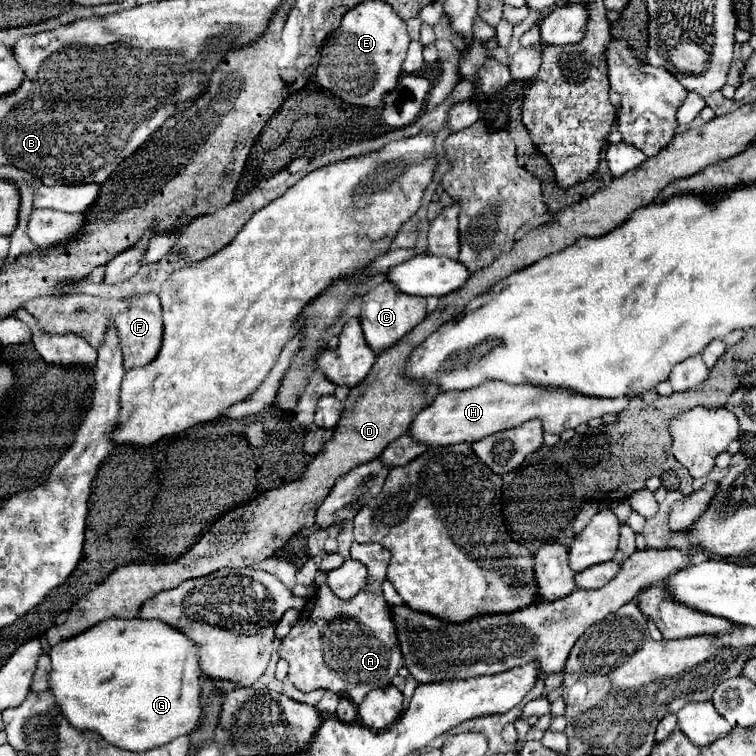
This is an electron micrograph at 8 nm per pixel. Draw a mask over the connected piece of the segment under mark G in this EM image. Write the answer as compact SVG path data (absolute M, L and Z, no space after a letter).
M109 618L49 652L51 692L75 728L101 734L117 748L145 752L197 728L201 718L199 648L161 620Z

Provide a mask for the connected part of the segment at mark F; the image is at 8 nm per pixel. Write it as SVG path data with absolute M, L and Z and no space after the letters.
M83 294L71 298L51 298L41 296L33 298L25 304L25 310L39 322L39 326L51 334L77 334L83 336L93 348L99 348L105 340L105 330L109 324L117 328L117 336L121 340L123 366L131 370L133 366L145 366L159 354L163 340L163 320L161 320L161 302L157 294L141 294L131 298L105 301L105 304L93 302Z

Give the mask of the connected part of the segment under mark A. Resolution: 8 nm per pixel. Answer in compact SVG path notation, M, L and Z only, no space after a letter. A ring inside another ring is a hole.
M353 542L350 556L367 567L367 588L351 600L339 600L327 584L321 584L317 594L301 610L299 622L279 642L277 654L287 660L289 680L297 690L311 692L323 688L359 706L371 690L391 684L403 666L403 656L395 636L395 624L391 624L391 606L385 602L381 590L391 554L381 544ZM311 612L337 612L337 616L313 622Z

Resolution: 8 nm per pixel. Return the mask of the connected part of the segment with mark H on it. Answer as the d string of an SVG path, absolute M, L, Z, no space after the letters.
M489 380L487 384L479 384L479 388L471 388L471 390L459 390L459 392L441 392L437 394L437 398L433 400L431 406L427 406L423 412L417 414L417 418L411 424L411 434L417 442L423 442L427 446L451 446L451 444L459 444L459 442L477 442L489 434L495 432L503 432L509 428L515 428L517 424L523 424L531 418L541 420L543 430L551 432L551 434L561 434L563 430L571 430L577 428L579 424L585 424L591 418L601 418L603 414L619 414L625 406L627 406L627 396L621 398L591 398L591 396L579 396L579 392L563 392L563 388L559 388L559 392L555 392L555 388L531 388L529 384L507 384L501 380Z

